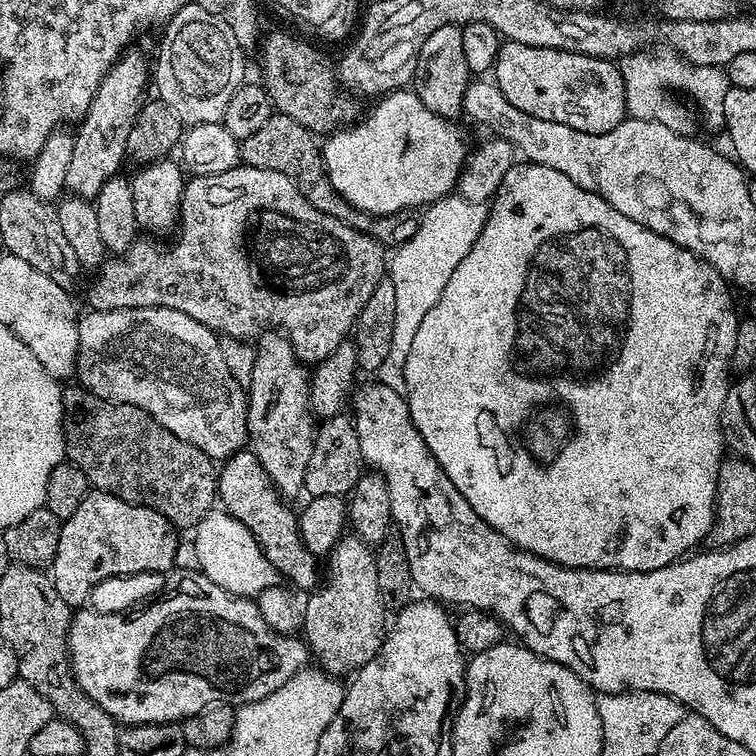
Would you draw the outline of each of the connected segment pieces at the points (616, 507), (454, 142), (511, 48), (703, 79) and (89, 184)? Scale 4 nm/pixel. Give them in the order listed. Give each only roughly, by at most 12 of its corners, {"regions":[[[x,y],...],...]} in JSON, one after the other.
{"regions":[[[516,162],[412,425],[564,568],[716,518],[714,266]],[[389,92],[323,141],[337,194],[371,216],[449,195],[457,121]],[[509,40],[494,82],[534,118],[606,134],[630,108],[610,60]],[[679,54],[627,57],[634,116],[684,132],[688,112],[668,96],[696,99],[723,125],[729,90],[723,67],[691,64]],[[125,51],[74,132],[65,189],[94,198],[121,171],[150,64]]]}

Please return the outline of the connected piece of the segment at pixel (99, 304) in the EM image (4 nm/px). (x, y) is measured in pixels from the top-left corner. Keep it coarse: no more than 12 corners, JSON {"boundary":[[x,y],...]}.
{"boundary":[[286,174],[192,176],[98,311],[182,310],[305,366],[356,327],[385,245]]}

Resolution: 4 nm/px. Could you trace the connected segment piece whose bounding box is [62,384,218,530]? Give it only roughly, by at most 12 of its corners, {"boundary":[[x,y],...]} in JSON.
{"boundary":[[62,390],[65,455],[95,491],[194,528],[212,457],[140,407]]}

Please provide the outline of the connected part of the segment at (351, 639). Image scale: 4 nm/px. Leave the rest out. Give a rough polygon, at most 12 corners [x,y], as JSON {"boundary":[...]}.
{"boundary":[[355,534],[328,553],[302,604],[315,663],[344,678],[383,646],[373,549]]}

